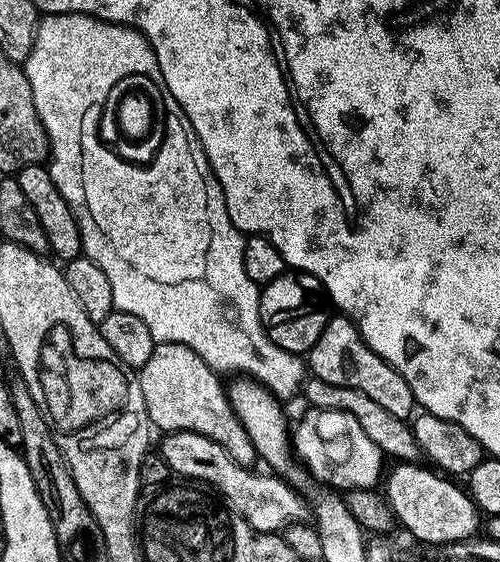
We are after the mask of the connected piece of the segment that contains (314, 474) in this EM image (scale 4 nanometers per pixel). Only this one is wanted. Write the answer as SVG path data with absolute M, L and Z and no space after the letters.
M309 411L295 425L294 452L309 477L332 490L375 489L386 472L386 455L346 412Z

